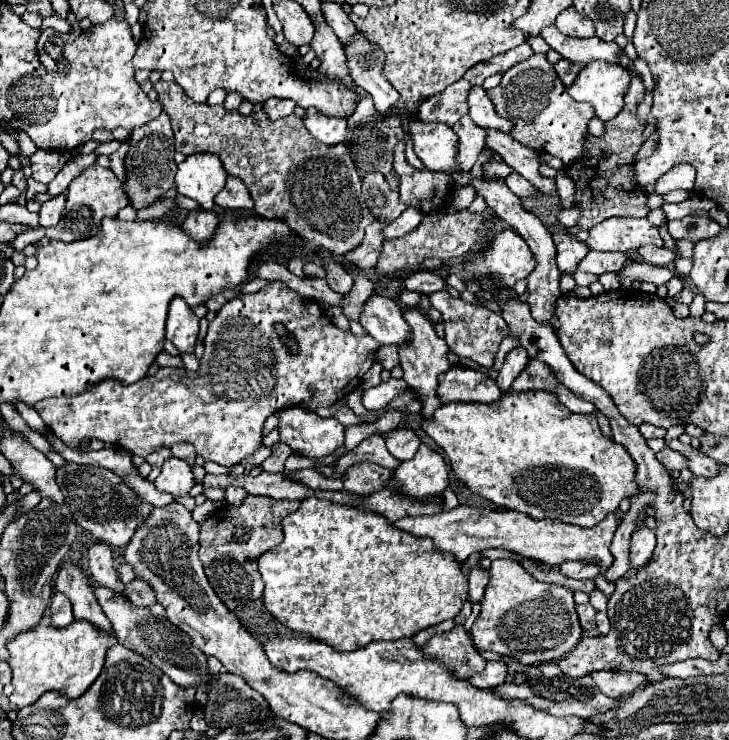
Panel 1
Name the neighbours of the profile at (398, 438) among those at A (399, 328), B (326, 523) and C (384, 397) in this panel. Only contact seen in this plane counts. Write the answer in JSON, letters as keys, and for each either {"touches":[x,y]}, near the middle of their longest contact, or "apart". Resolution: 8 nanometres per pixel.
{"A":"apart","B":"apart","C":"apart"}

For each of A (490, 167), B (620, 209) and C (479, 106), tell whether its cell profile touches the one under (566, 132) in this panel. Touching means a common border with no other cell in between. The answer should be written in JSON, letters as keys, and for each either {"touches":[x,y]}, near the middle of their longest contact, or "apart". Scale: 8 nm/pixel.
{"A":"apart","B":{"touches":[581,152]},"C":{"touches":[497,112]}}

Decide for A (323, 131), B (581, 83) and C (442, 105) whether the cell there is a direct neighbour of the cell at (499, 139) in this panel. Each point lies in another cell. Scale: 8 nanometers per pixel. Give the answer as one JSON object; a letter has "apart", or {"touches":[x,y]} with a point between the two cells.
{"A":"apart","B":"apart","C":"apart"}

